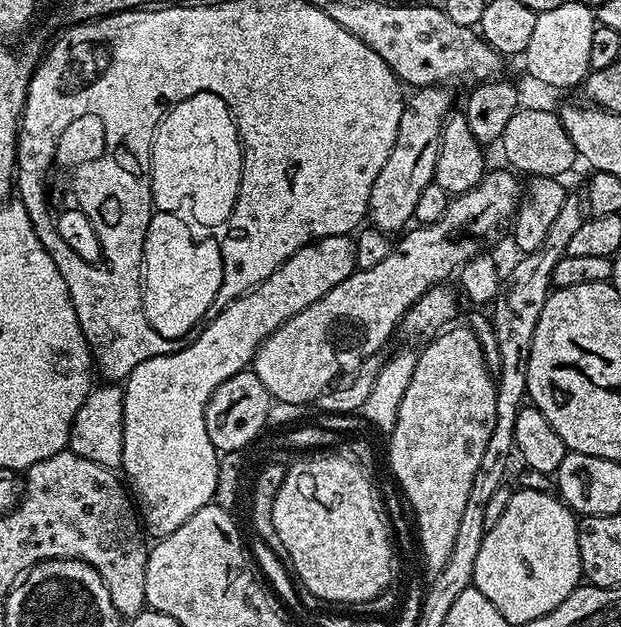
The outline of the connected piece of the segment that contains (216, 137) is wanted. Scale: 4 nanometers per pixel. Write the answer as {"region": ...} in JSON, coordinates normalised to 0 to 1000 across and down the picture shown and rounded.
{"region":[[[320,147],[275,167],[245,217],[245,322],[250,332],[277,332],[303,351],[322,351],[322,360],[348,360],[348,351],[367,344],[374,313],[386,308],[386,279],[393,274],[393,238],[380,188],[351,156],[351,150]]]}

